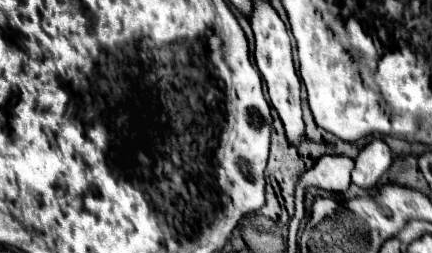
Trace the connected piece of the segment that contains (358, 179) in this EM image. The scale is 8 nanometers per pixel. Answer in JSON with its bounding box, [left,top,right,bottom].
[352,139,392,189]

